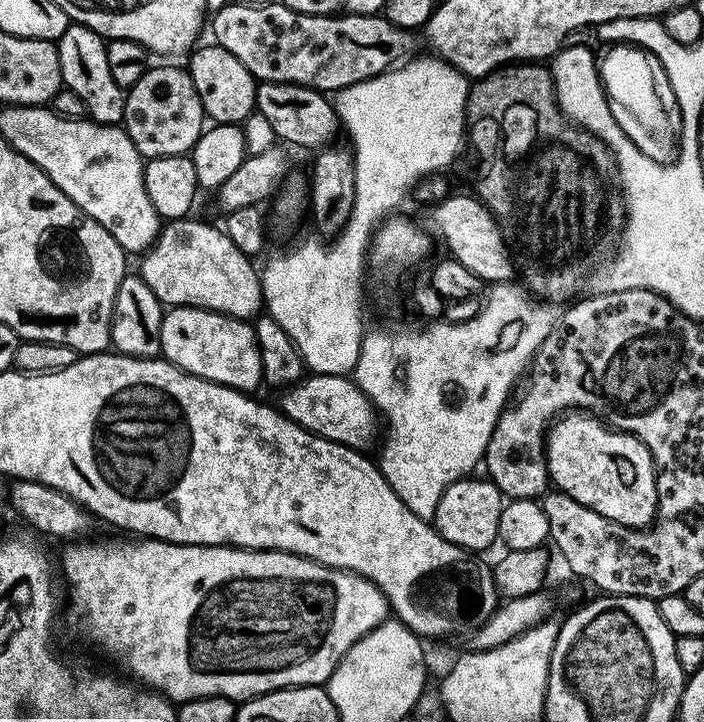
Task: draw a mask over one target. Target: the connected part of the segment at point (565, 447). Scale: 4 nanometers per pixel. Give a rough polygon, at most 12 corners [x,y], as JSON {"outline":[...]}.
{"outline":[[584,410],[545,437],[551,483],[627,528],[656,517],[649,448]]}

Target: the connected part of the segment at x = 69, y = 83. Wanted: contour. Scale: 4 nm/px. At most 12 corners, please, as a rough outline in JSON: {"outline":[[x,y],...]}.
{"outline":[[69,23],[56,44],[63,87],[97,124],[124,119],[106,40]]}

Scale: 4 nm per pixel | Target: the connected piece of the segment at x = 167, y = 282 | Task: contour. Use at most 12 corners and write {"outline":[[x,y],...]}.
{"outline":[[170,220],[139,257],[161,305],[251,321],[253,257],[225,229]]}

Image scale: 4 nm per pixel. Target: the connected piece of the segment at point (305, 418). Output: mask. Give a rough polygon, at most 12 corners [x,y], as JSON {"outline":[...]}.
{"outline":[[321,372],[278,407],[316,436],[367,449],[376,407],[355,379]]}

